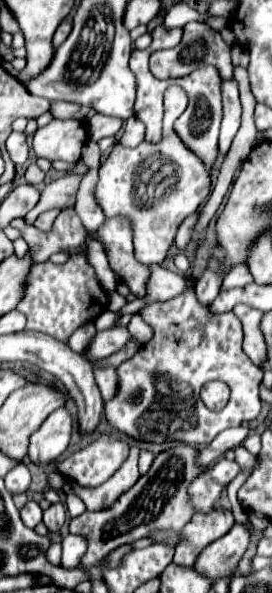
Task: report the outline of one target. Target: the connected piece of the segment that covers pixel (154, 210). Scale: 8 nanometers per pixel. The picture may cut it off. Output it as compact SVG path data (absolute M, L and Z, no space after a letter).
M172 84L164 94L160 142L142 142L136 148L116 144L100 166L96 200L106 218L126 216L130 222L134 222L134 256L142 264L162 264L166 260L178 226L206 200L210 192L208 168L190 150L186 150L172 128L186 106L186 92Z

